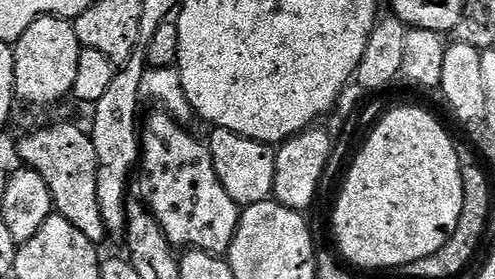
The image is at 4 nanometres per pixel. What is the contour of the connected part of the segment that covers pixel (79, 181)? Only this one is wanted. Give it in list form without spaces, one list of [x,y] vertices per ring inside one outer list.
[[[57,123],[54,127],[41,127],[21,139],[17,147],[20,162],[30,167],[43,181],[47,181],[47,189],[51,189],[53,206],[56,214],[62,215],[83,237],[93,243],[104,244],[107,239],[105,222],[99,213],[99,197],[97,196],[97,158],[95,145],[88,130],[80,131],[73,123]]]

